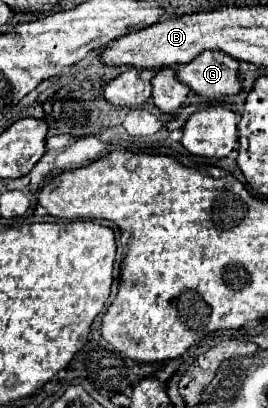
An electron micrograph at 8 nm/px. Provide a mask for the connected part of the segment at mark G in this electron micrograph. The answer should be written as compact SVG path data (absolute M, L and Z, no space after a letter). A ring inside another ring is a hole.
M203 51L191 63L179 65L175 75L179 81L187 83L187 87L193 89L197 95L205 99L217 99L241 91L237 67L239 61L225 53Z

